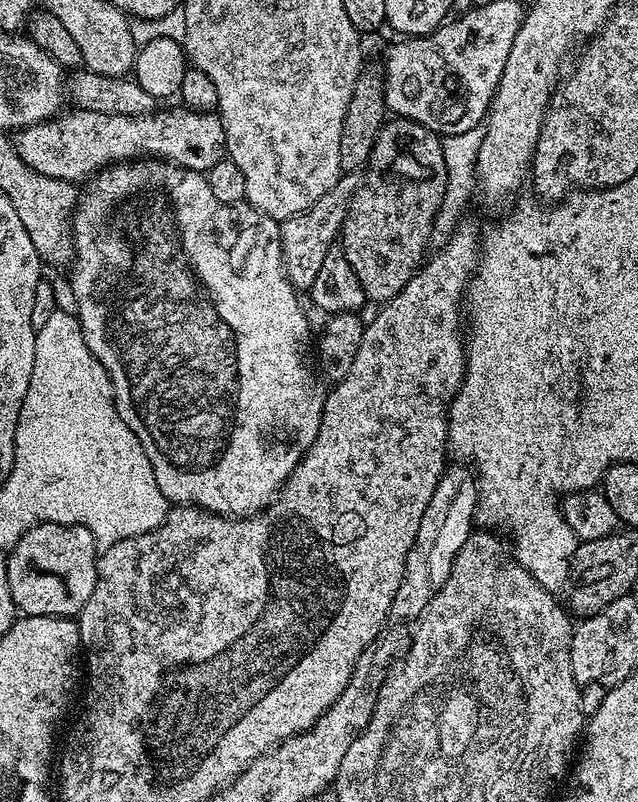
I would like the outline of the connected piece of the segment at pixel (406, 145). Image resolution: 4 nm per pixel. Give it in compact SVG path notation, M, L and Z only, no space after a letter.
M389 119L374 142L374 150L362 172L360 189L348 207L342 233L344 257L358 274L362 290L369 301L377 300L377 305L383 306L393 300L424 263L429 251L428 239L436 228L436 216L444 201L447 181L448 171L441 137L413 120Z

